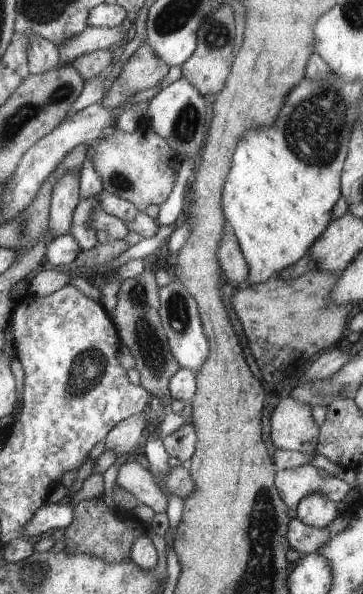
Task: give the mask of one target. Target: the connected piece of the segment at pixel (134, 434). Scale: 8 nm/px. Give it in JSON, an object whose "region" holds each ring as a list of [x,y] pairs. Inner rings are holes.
{"region":[[[146,407],[144,413],[128,417],[126,421],[118,423],[104,439],[105,450],[113,449],[118,457],[130,454],[135,449],[137,442],[140,441],[144,429],[149,428],[148,419],[149,410]]]}

